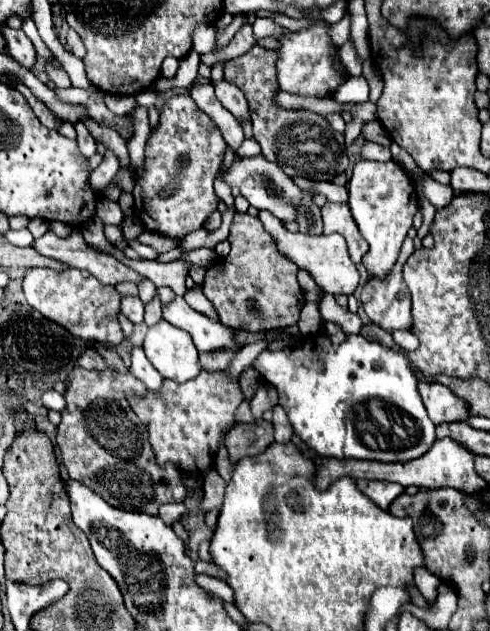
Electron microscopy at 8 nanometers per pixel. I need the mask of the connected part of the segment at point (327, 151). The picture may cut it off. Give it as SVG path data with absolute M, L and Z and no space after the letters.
M253 45L253 49L249 49L245 55L225 63L223 77L241 87L241 91L245 93L253 119L253 137L261 145L261 153L267 161L275 161L289 177L331 181L347 169L345 139L341 133L335 133L321 115L309 111L281 109L275 105L273 95L279 89L275 77L275 61L275 51Z

